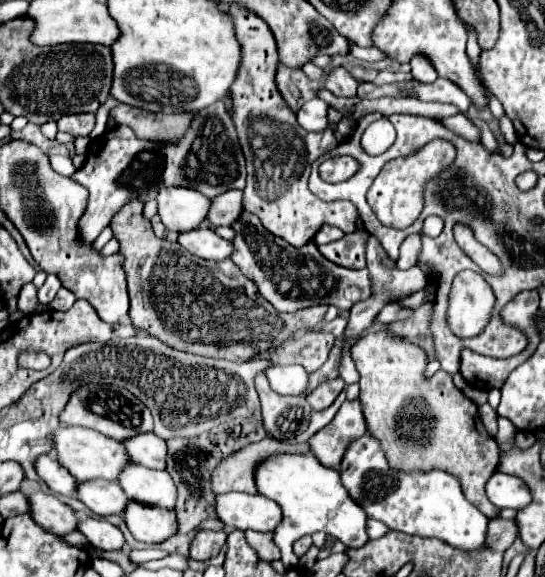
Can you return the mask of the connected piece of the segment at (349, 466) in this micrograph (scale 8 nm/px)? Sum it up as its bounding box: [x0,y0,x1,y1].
[337,431,489,551]

